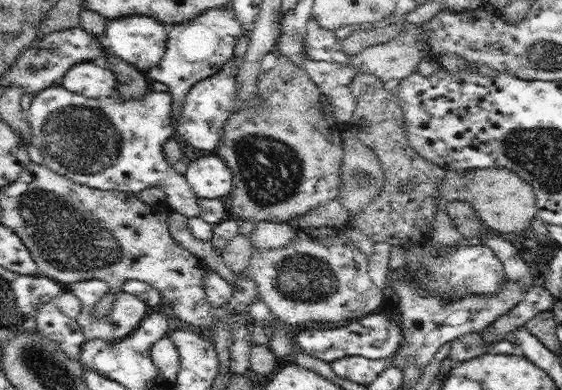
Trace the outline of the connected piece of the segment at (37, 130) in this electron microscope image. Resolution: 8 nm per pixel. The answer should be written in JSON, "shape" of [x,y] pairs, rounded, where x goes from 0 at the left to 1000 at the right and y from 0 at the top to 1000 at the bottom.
{"shape":[[[109,218],[66,236],[46,287],[46,305],[57,336],[57,367],[73,387],[77,418],[105,449],[169,485],[206,492],[247,495],[258,482],[272,485],[279,477],[292,485],[299,533],[308,533],[311,544],[335,559],[351,556],[356,554],[351,521],[354,505],[336,479],[331,454],[301,423],[288,385],[294,362],[311,346],[302,274],[306,249],[301,236],[279,236],[272,228],[254,254],[217,254],[205,236],[187,254],[165,254],[123,233]]]}

